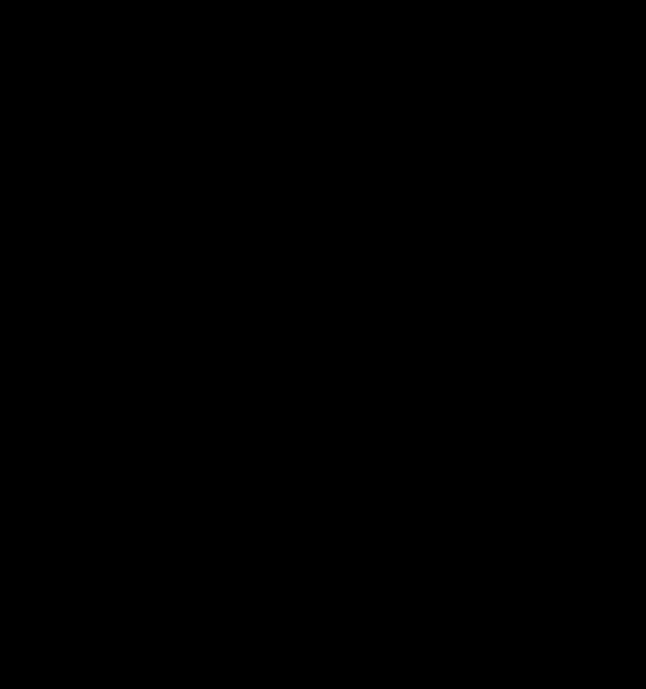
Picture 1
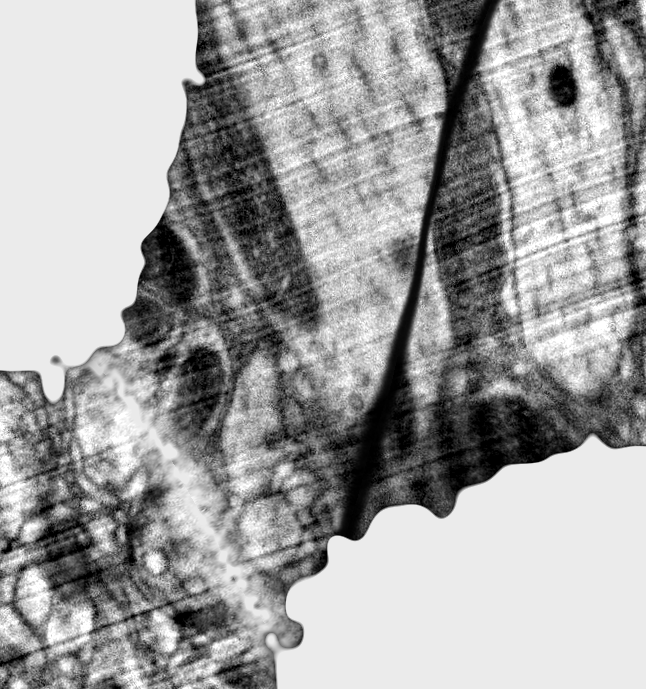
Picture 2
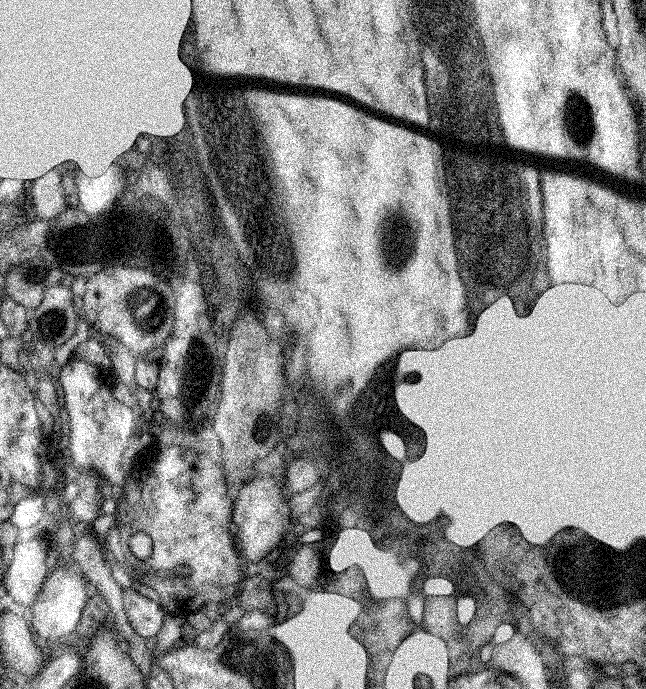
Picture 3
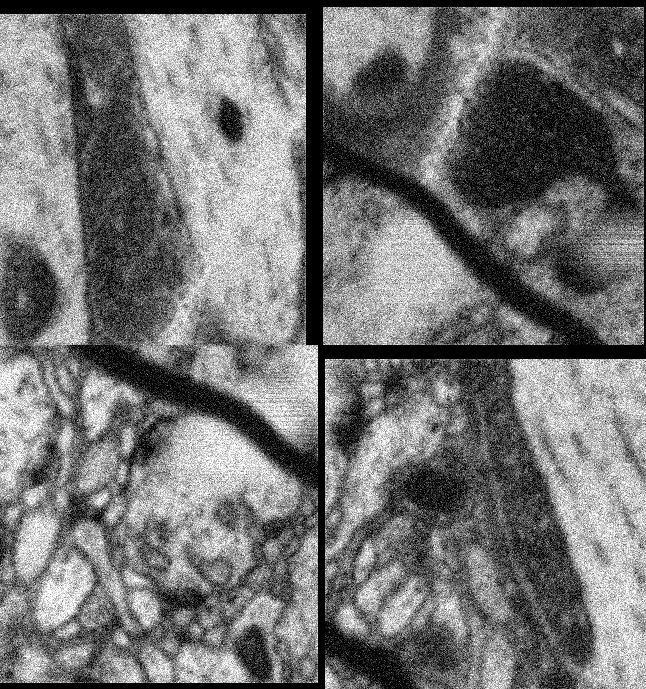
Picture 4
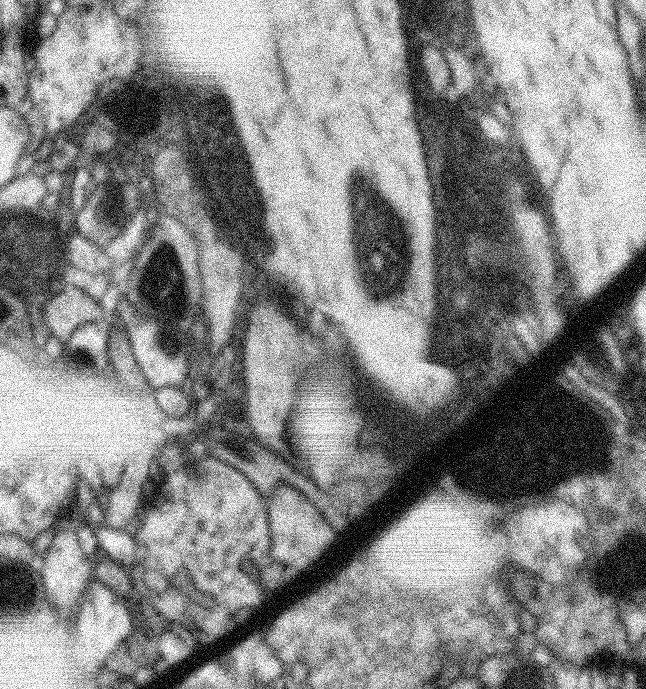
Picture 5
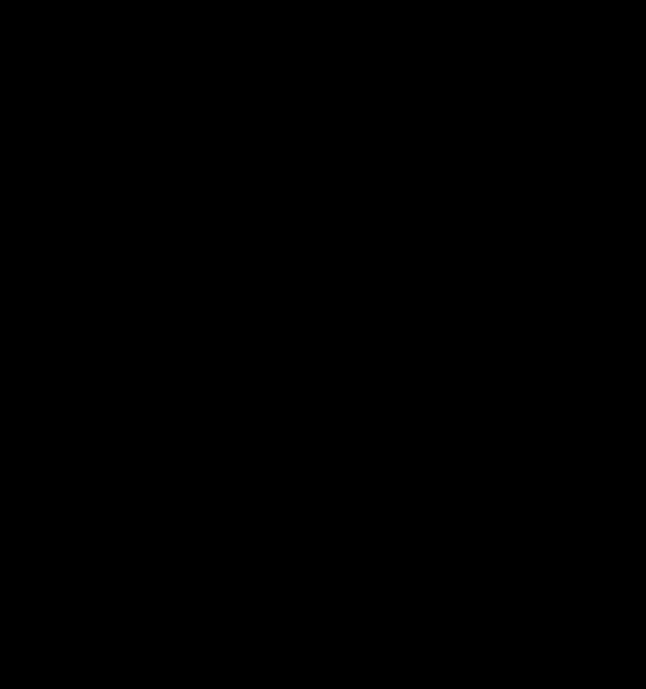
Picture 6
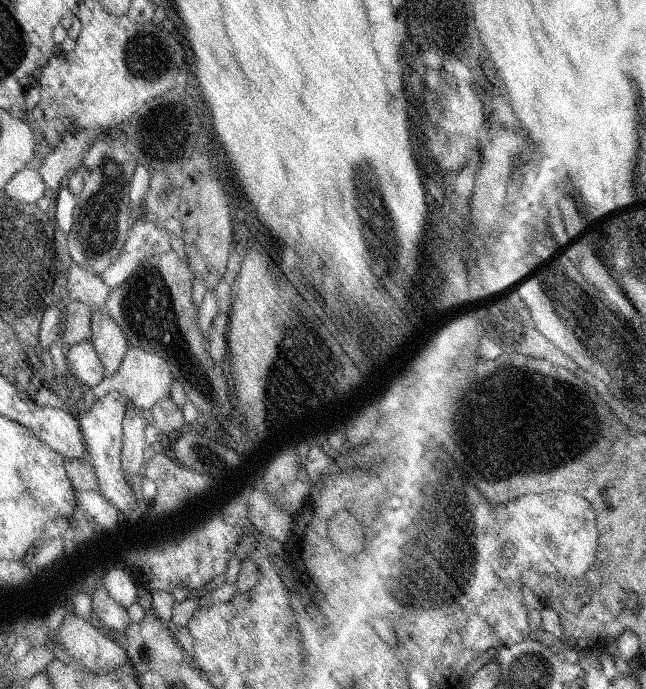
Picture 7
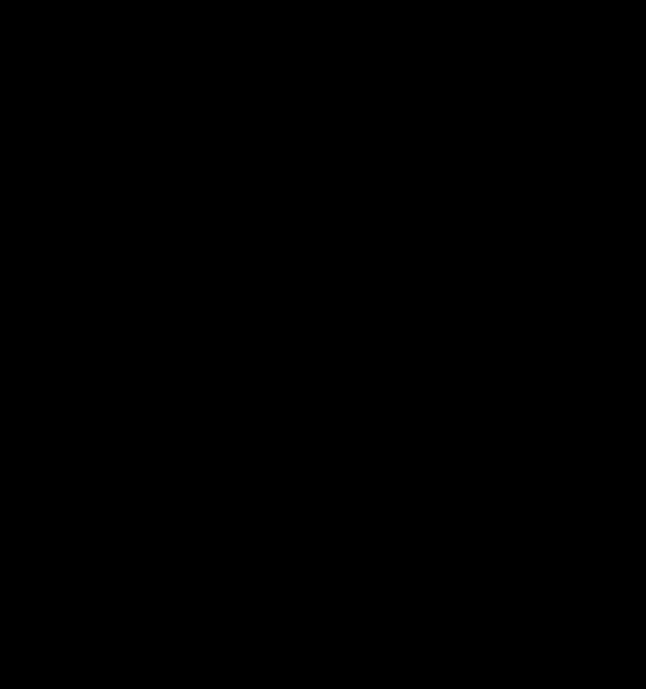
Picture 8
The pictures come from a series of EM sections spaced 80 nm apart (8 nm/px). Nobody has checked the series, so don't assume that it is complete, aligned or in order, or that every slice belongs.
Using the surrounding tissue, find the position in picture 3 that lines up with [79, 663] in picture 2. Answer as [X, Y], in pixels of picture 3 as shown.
[67, 650]

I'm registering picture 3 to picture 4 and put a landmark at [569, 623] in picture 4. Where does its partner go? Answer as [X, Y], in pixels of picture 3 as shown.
[265, 219]

